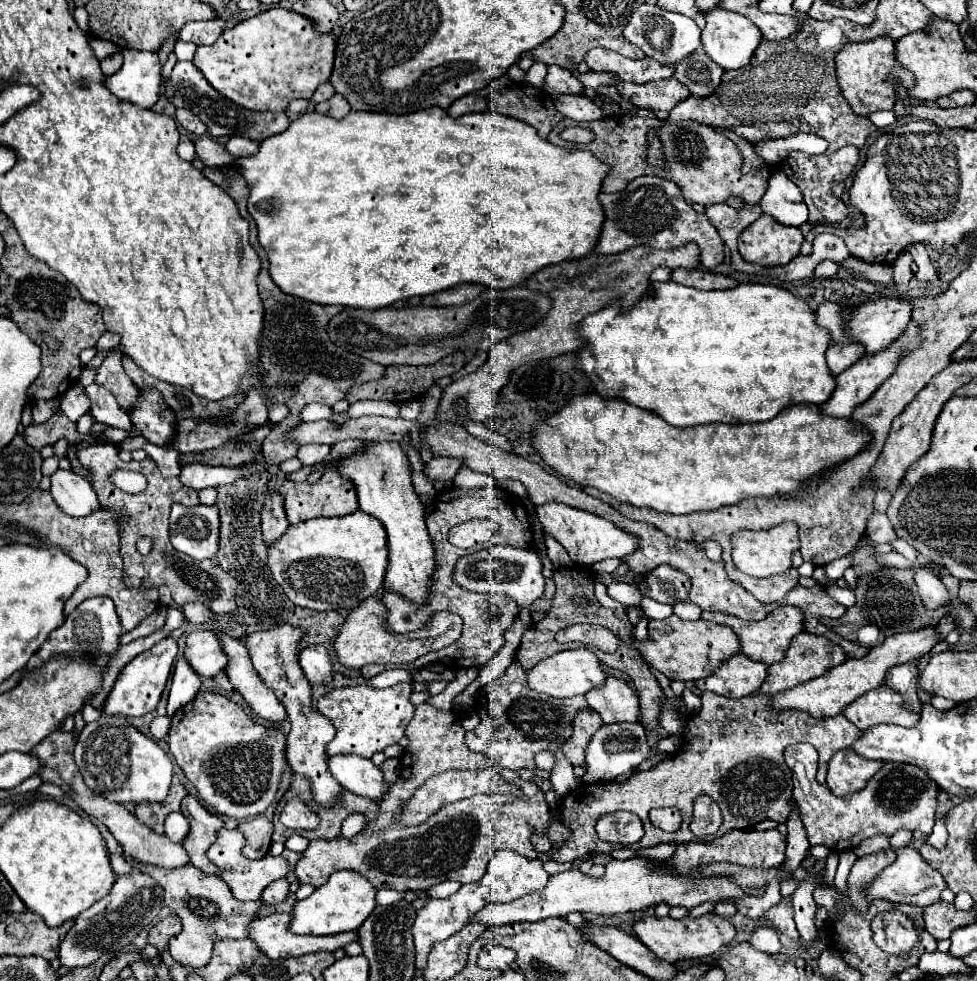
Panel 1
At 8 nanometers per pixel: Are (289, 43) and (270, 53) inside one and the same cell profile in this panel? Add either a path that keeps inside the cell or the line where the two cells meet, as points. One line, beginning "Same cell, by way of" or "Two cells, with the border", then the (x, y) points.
Same cell, by way of (279, 48)

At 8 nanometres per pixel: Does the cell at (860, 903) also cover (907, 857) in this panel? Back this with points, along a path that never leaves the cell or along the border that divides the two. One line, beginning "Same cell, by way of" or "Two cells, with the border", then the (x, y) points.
Two cells, with the border (869, 903), (867, 900), (864, 900), (863, 889), (882, 870), (885, 870), (890, 864), (894, 863), (894, 860), (897, 858), (897, 850)

